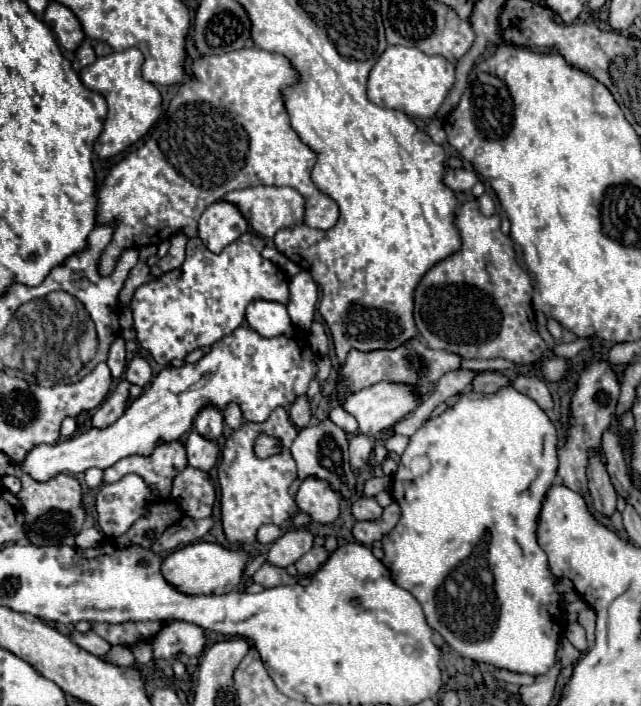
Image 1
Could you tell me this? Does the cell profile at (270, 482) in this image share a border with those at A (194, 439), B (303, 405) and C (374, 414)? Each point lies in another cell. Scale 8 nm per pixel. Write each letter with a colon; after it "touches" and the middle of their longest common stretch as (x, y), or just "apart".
A: touches (219, 458)
B: touches (291, 419)
C: apart

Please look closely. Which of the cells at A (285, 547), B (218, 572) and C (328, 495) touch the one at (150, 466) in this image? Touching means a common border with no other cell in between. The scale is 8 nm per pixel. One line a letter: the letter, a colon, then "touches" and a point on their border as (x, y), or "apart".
A: apart
B: apart
C: apart

